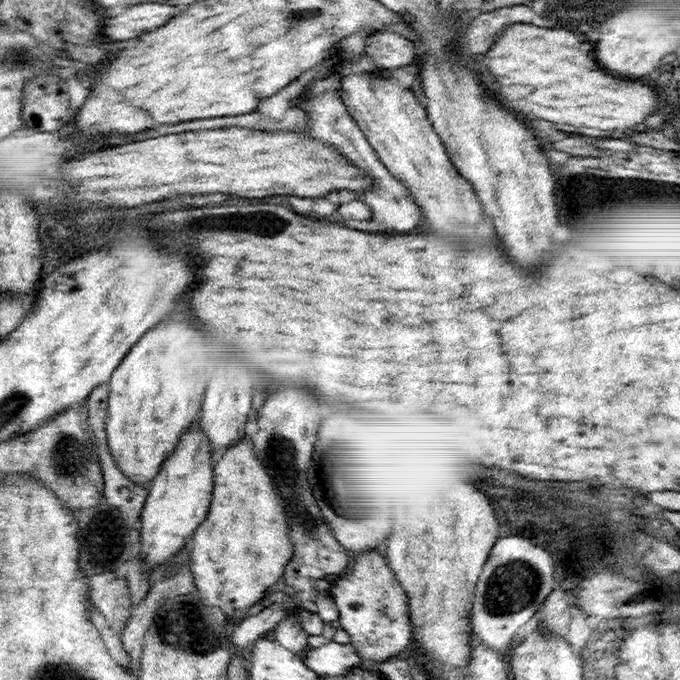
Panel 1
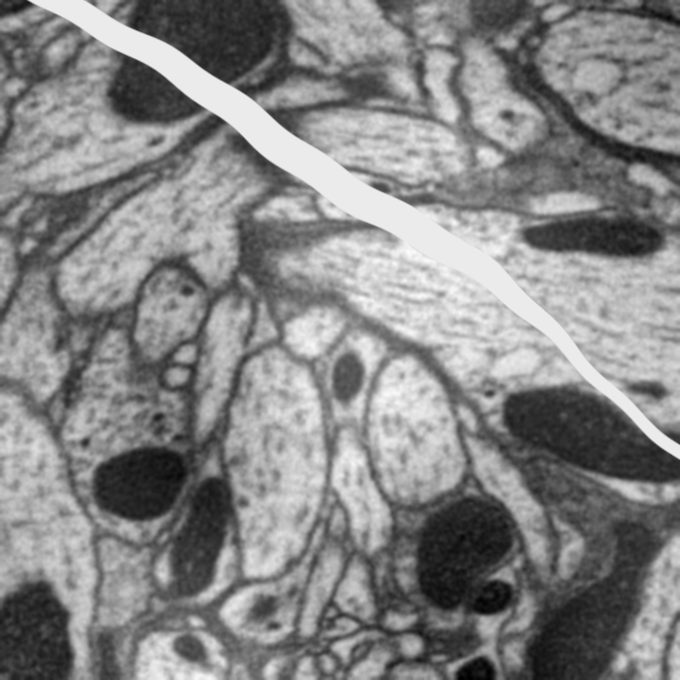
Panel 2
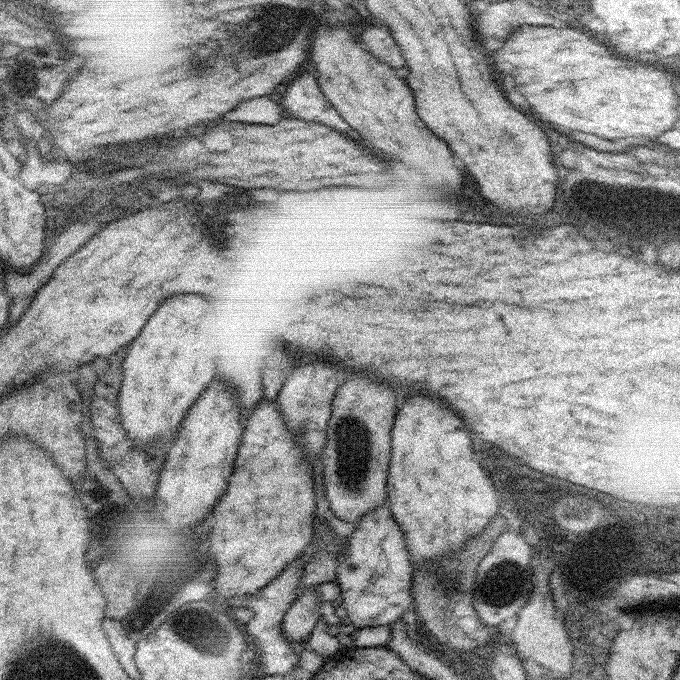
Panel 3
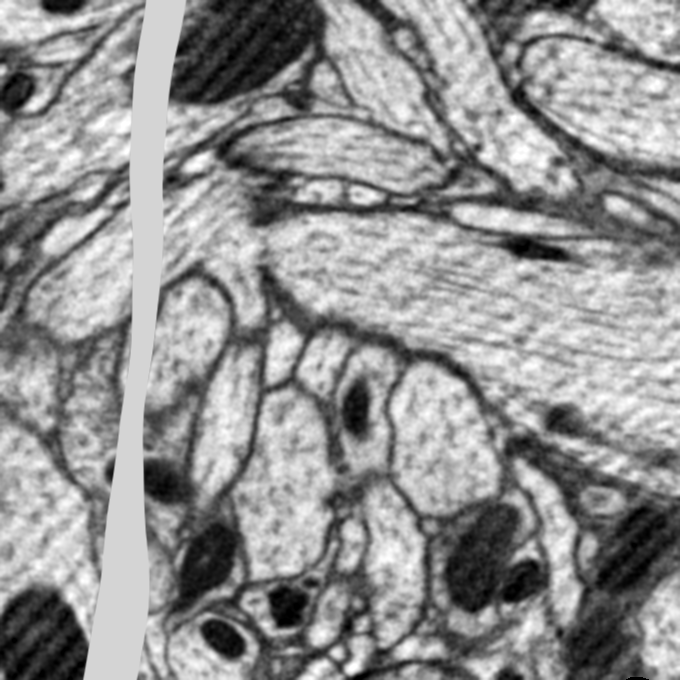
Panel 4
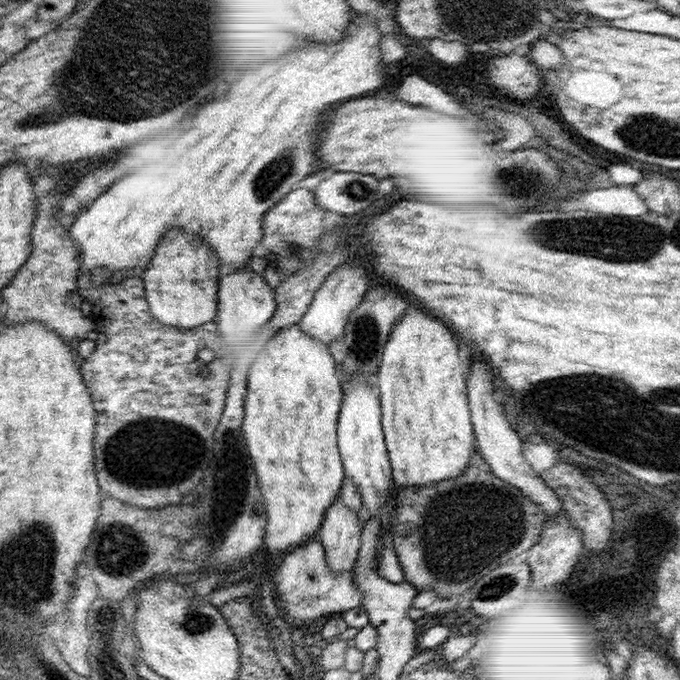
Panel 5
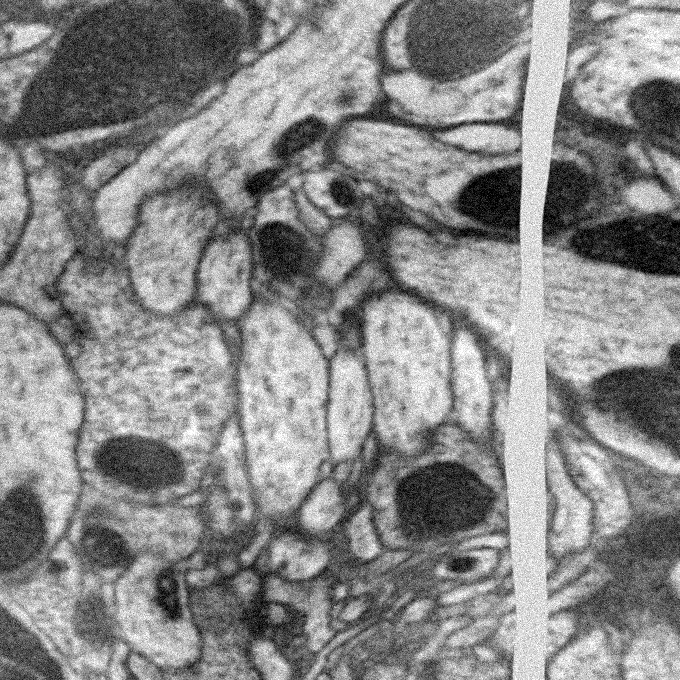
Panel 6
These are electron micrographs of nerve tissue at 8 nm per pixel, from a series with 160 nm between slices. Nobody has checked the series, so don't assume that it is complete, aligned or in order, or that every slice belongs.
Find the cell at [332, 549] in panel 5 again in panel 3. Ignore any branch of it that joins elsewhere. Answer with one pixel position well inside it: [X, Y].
[301, 619]

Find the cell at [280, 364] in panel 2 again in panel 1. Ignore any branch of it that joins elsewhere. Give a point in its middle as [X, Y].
[241, 547]

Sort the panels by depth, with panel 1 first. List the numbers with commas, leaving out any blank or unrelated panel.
1, 3, 4, 2, 5, 6

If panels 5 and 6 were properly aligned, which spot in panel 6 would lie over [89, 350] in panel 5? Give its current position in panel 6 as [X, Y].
[73, 359]

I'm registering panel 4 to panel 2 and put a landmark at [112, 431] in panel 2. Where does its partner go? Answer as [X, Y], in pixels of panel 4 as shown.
[111, 420]

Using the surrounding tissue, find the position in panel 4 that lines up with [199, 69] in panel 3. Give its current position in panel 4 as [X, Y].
[223, 75]

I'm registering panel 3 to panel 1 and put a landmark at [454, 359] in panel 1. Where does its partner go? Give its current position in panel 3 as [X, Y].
[454, 346]

